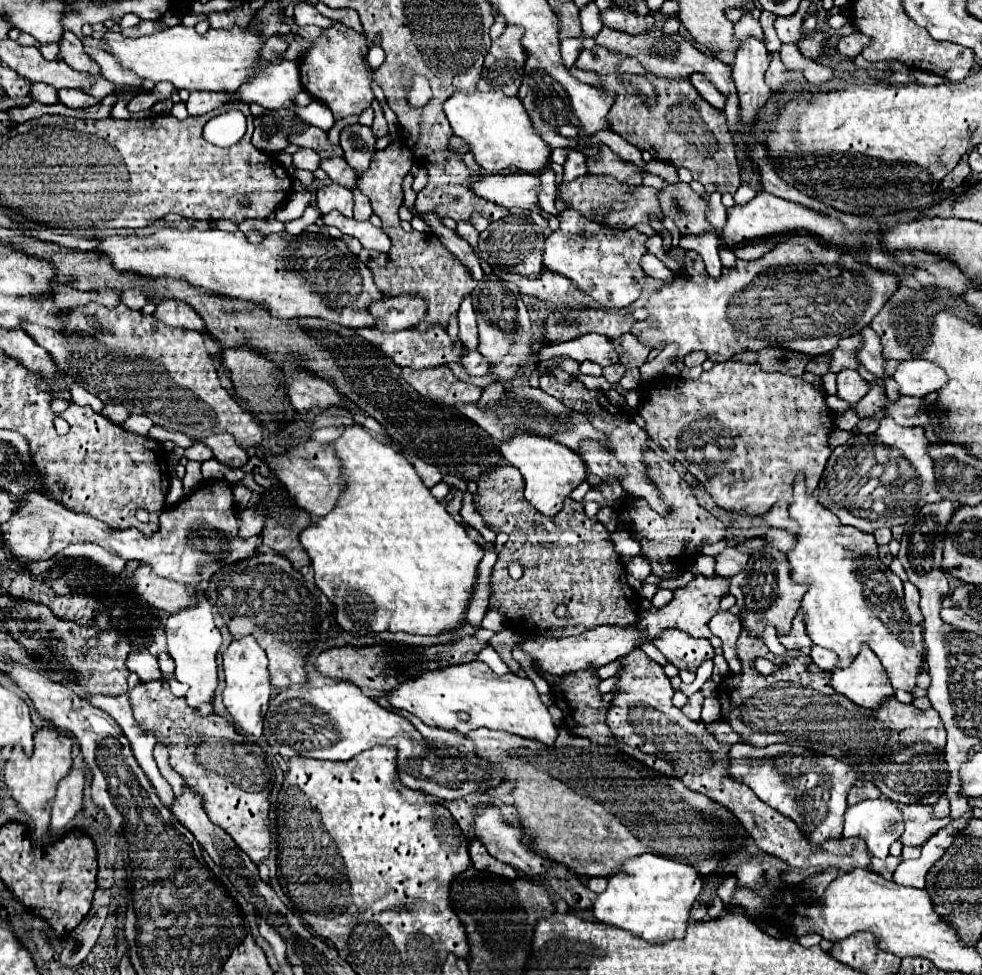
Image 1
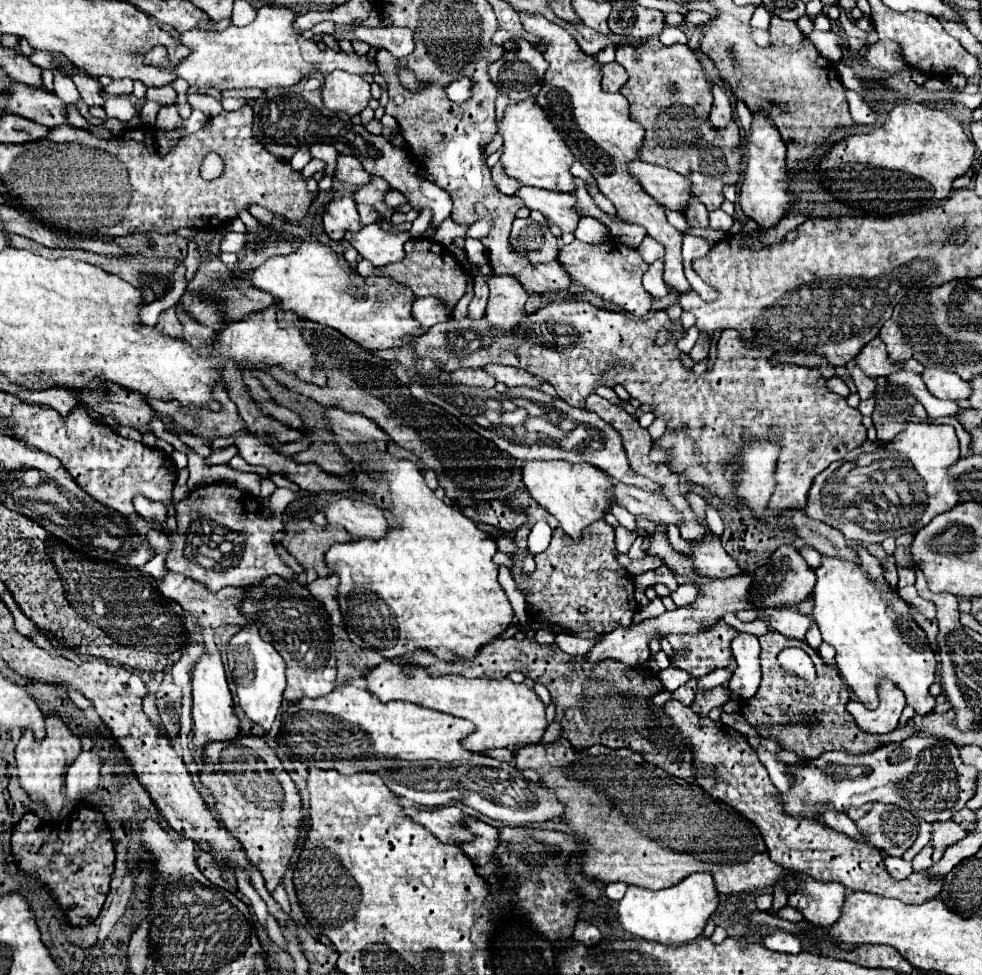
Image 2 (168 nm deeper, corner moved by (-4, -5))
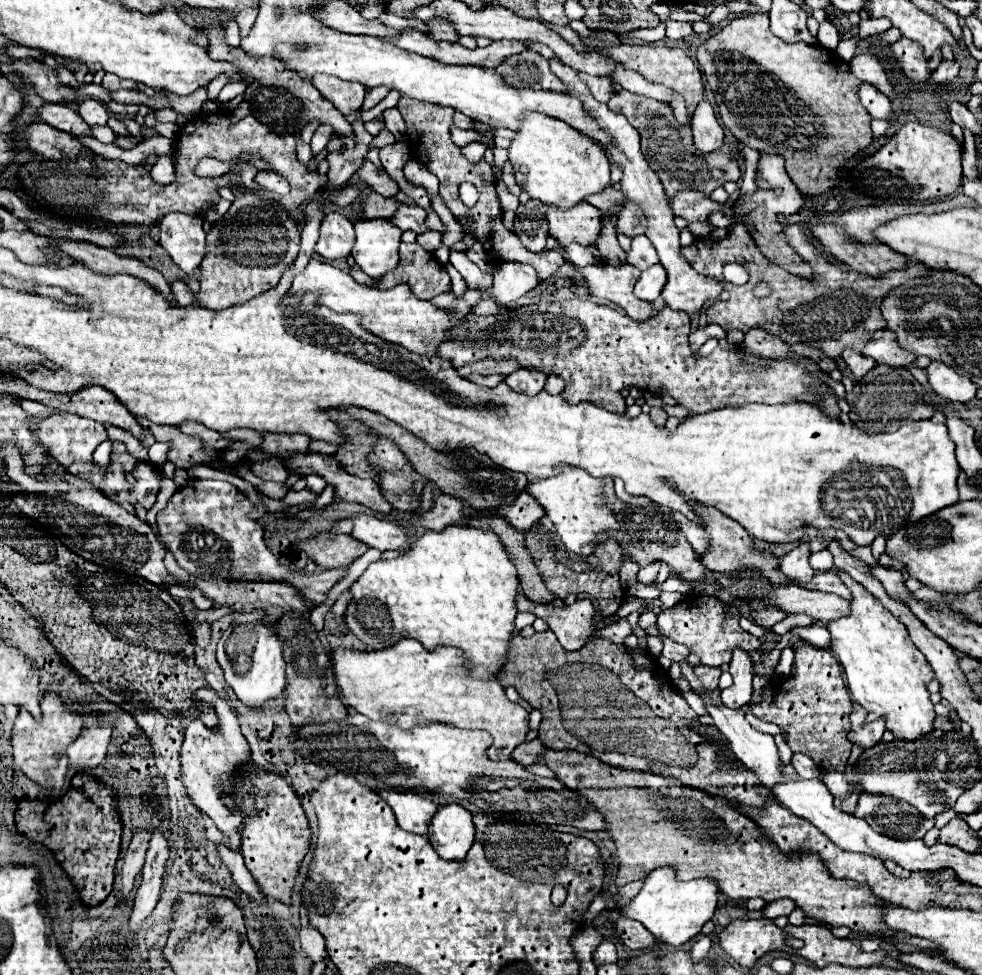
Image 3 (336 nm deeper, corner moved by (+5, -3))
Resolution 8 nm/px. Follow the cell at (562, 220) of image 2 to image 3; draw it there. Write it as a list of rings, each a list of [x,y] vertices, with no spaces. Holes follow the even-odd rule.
[[[587,202],[571,210],[559,210],[549,206],[547,220],[549,234],[559,244],[577,242],[581,246],[595,246],[603,228],[603,212]]]

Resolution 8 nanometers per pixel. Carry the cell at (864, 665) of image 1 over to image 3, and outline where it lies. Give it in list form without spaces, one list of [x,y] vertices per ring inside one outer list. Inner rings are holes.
[[[855,708],[851,712],[851,732],[849,732],[849,742],[851,744],[857,744],[859,748],[867,750],[867,748],[873,748],[883,732],[885,732],[885,720],[875,720],[875,722],[867,722],[867,712],[863,708]]]

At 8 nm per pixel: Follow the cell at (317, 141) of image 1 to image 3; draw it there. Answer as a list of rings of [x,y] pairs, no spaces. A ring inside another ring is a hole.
[[[365,162],[359,170],[359,178],[377,194],[385,196],[385,198],[393,198],[397,192],[399,192],[399,186],[395,180],[391,180],[391,176],[381,170],[379,166],[375,166],[373,162]]]

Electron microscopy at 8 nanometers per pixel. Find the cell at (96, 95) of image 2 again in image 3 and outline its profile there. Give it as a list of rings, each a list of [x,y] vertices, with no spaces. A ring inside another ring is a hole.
[[[83,100],[77,104],[77,112],[89,126],[105,126],[109,120],[109,110],[97,100]]]

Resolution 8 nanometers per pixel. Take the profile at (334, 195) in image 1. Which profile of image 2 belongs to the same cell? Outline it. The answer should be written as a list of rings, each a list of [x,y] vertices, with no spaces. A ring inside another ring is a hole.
[[[338,198],[328,202],[326,212],[324,212],[324,230],[332,240],[342,240],[344,232],[358,232],[360,218],[356,212],[356,202],[352,198]]]

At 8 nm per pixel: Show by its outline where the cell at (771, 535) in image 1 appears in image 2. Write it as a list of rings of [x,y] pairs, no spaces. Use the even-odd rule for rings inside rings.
[[[802,546],[798,552],[802,554],[802,558],[806,560],[806,564],[808,564],[810,568],[820,566],[820,554],[818,554],[814,548],[810,548],[810,546]]]

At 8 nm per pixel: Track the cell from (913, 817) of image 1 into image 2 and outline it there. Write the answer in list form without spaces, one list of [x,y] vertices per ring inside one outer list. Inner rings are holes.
[[[946,820],[946,822],[932,822],[932,838],[930,844],[934,848],[934,860],[938,860],[944,854],[944,848],[958,842],[960,838],[964,838],[966,830],[960,828],[954,820]]]

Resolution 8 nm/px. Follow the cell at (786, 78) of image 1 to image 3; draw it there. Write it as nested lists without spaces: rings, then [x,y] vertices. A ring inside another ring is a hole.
[[[745,14],[743,18],[735,18],[723,28],[723,32],[713,34],[699,46],[697,60],[715,94],[725,128],[729,128],[741,144],[757,152],[783,156],[789,178],[805,196],[819,196],[833,188],[837,184],[839,170],[845,168],[845,162],[859,150],[867,148],[873,140],[873,118],[857,96],[861,80],[851,74],[849,64],[843,62],[833,50],[809,46],[805,42],[791,44],[773,36],[767,14]]]

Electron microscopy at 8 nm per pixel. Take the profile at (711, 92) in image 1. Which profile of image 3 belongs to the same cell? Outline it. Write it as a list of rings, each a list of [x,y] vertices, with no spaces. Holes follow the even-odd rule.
[[[703,100],[693,112],[691,128],[693,128],[693,142],[701,152],[705,154],[715,152],[723,144],[723,138],[725,138],[723,126],[715,118],[715,110],[707,100]]]

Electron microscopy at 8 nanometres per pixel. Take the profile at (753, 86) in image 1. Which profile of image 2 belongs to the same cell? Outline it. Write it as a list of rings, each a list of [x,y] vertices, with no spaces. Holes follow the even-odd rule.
[[[766,110],[752,112],[750,136],[744,140],[744,148],[748,152],[748,162],[746,162],[744,180],[740,186],[740,206],[746,216],[750,216],[760,224],[760,228],[772,228],[788,212],[790,202],[794,202],[794,198],[786,196],[788,194],[788,184],[784,178],[786,146]]]

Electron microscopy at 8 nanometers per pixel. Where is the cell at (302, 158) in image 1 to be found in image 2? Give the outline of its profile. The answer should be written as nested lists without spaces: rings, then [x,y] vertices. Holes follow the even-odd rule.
[[[314,144],[314,146],[310,146],[310,156],[312,156],[312,158],[318,158],[318,160],[322,160],[322,162],[326,162],[324,174],[330,176],[330,178],[332,178],[332,174],[334,174],[336,154],[338,154],[338,152],[334,150],[332,144]]]

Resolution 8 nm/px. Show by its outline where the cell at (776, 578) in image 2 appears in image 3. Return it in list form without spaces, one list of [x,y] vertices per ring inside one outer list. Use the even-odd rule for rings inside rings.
[[[801,542],[795,550],[791,550],[789,554],[785,554],[785,556],[779,558],[781,560],[781,572],[785,576],[789,576],[791,580],[811,582],[815,570],[809,564],[809,556],[811,556],[809,544],[807,542]]]

